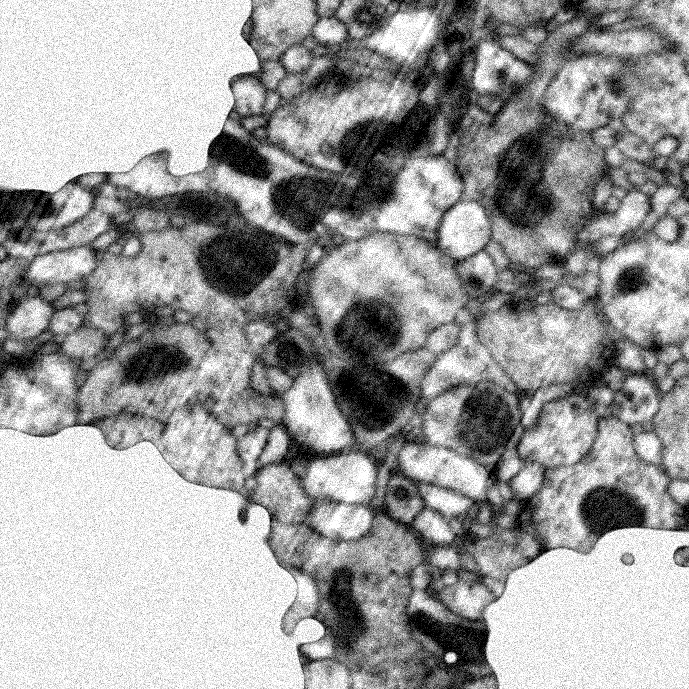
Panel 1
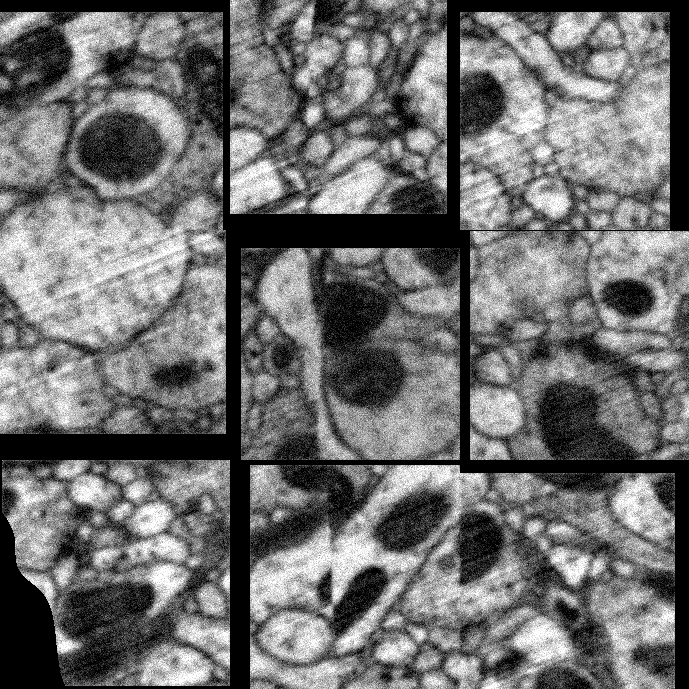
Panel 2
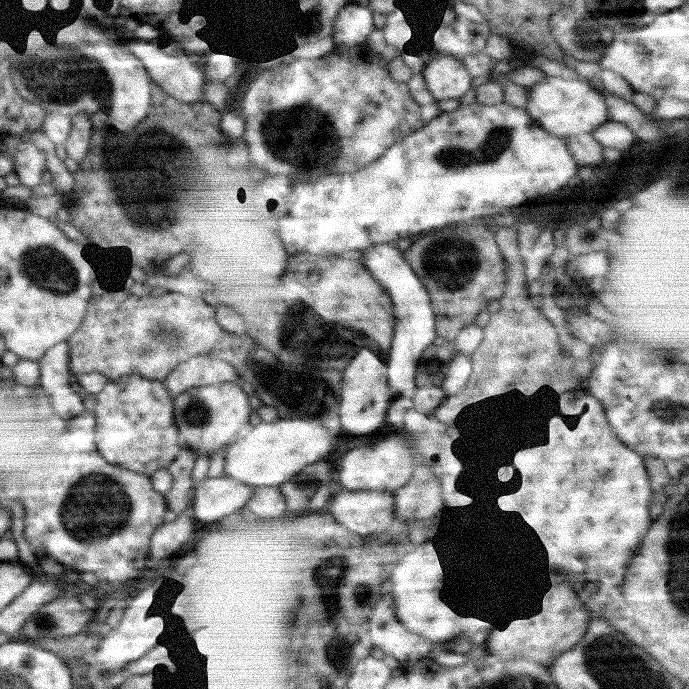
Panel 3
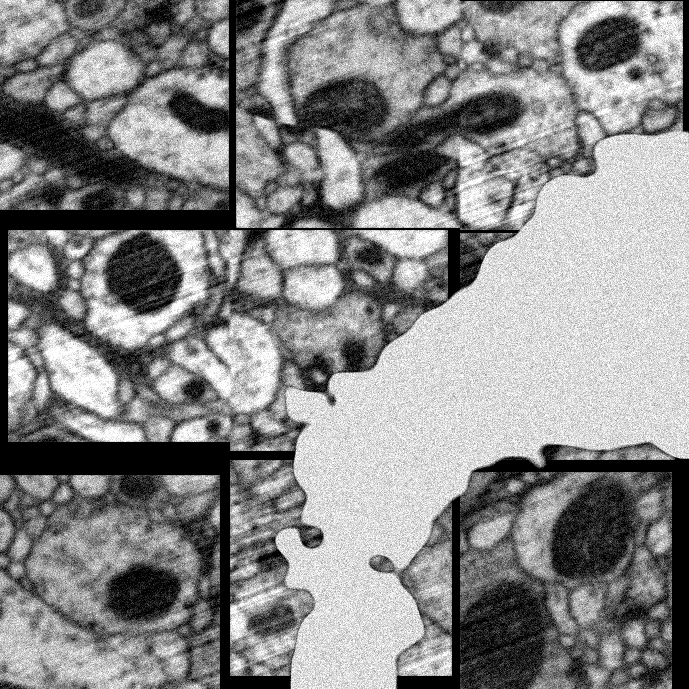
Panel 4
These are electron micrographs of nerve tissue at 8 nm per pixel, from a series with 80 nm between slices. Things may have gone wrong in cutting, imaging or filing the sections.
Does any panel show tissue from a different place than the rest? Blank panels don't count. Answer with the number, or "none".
none

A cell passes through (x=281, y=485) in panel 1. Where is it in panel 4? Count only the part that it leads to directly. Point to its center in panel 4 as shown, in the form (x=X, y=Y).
(x=261, y=278)

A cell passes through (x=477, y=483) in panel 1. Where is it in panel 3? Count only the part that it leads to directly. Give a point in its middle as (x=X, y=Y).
(x=263, y=456)

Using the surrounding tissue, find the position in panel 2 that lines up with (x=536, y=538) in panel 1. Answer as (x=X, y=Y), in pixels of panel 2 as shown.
(x=407, y=83)

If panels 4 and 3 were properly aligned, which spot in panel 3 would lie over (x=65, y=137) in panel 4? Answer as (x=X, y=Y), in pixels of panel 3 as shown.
(x=615, y=173)

